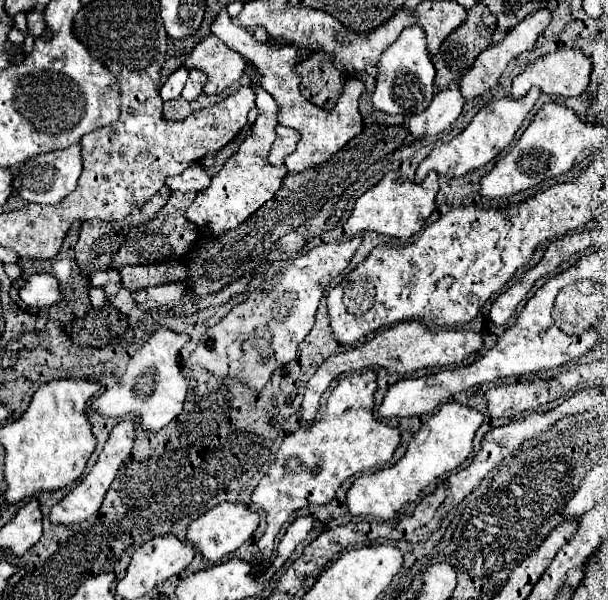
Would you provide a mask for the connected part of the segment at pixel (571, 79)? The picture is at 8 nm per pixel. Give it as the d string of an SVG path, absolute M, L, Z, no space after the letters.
M561 49L561 51L555 51L551 55L545 55L545 57L537 59L521 75L517 75L515 81L513 81L511 97L513 99L523 99L531 87L537 87L541 93L545 93L545 95L549 95L553 99L555 97L565 97L565 99L579 97L581 93L587 91L589 73L591 73L591 63L581 51L577 51L577 49Z

